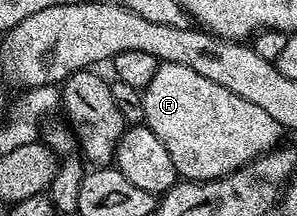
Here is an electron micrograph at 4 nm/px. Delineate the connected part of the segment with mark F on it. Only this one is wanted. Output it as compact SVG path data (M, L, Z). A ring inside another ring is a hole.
M161 63L142 92L144 124L162 139L162 147L166 147L183 180L213 181L225 177L281 144L280 124L262 107L242 99L242 95L234 95L234 91L226 91L226 87L206 79L206 75L182 67L182 63Z

